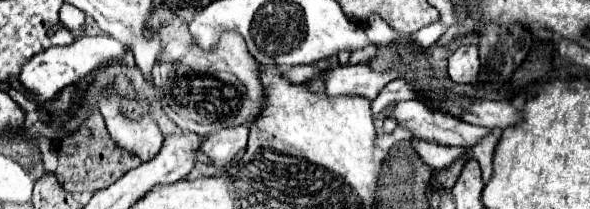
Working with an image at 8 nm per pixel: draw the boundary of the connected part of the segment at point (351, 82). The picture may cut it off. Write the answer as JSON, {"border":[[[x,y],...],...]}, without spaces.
{"border":[[[353,65],[353,67],[337,67],[331,73],[325,75],[325,83],[327,83],[327,95],[341,95],[341,93],[359,93],[365,95],[367,99],[375,99],[379,95],[379,91],[399,79],[401,73],[391,67],[387,71],[375,71],[369,65]]]}

